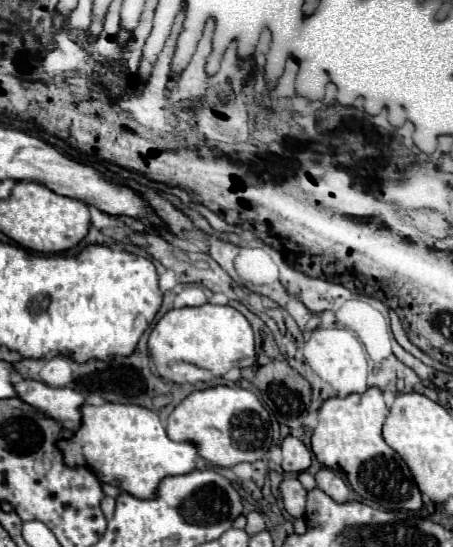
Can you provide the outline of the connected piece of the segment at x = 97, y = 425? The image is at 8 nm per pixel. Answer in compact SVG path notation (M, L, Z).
M106 402L102 406L90 406L84 404L80 408L82 420L78 430L72 434L72 438L60 440L56 446L64 454L64 464L70 468L88 468L100 482L118 486L120 490L136 496L136 498L154 498L154 492L158 488L158 482L164 476L174 476L174 474L188 474L196 470L194 458L196 458L196 448L192 442L172 442L166 436L166 430L154 410L136 406L136 404L112 404Z

